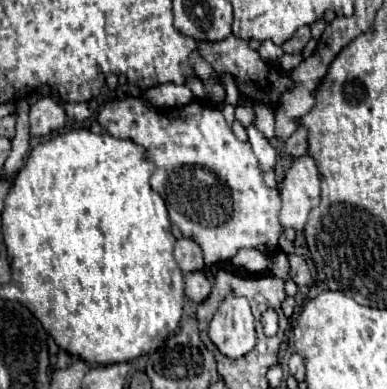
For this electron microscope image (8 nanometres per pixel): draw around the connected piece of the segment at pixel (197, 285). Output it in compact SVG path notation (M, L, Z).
M192 272L184 276L186 280L186 298L194 300L194 302L204 302L204 298L208 298L208 294L212 292L212 286L206 278L204 272Z

